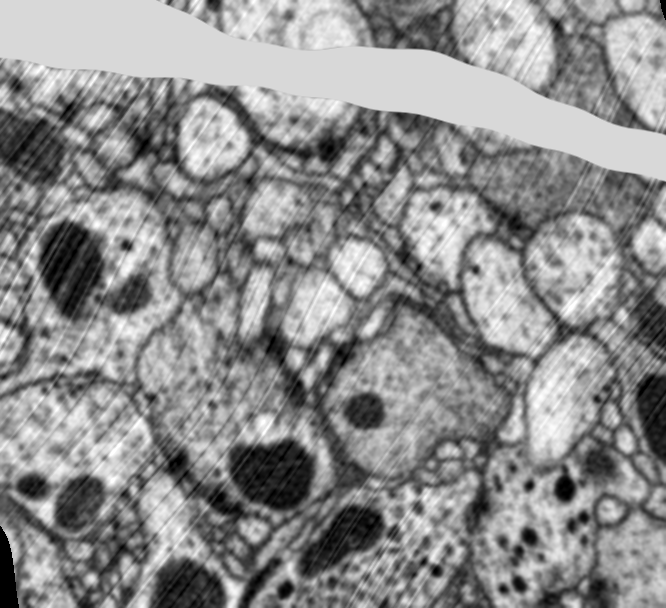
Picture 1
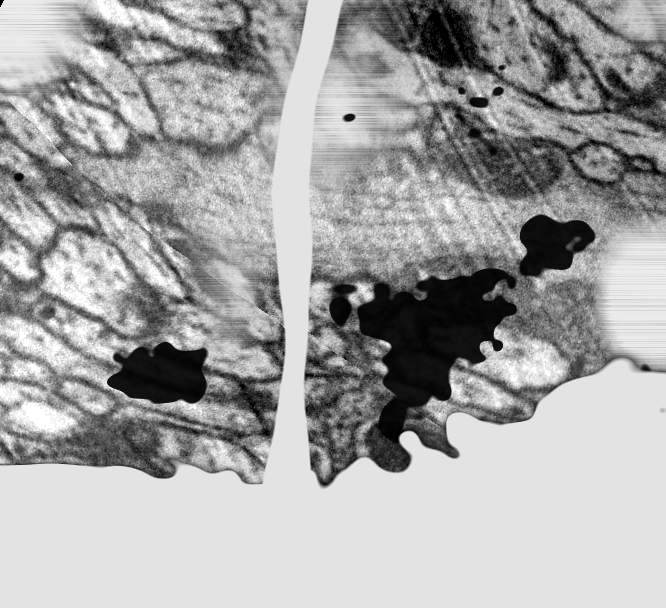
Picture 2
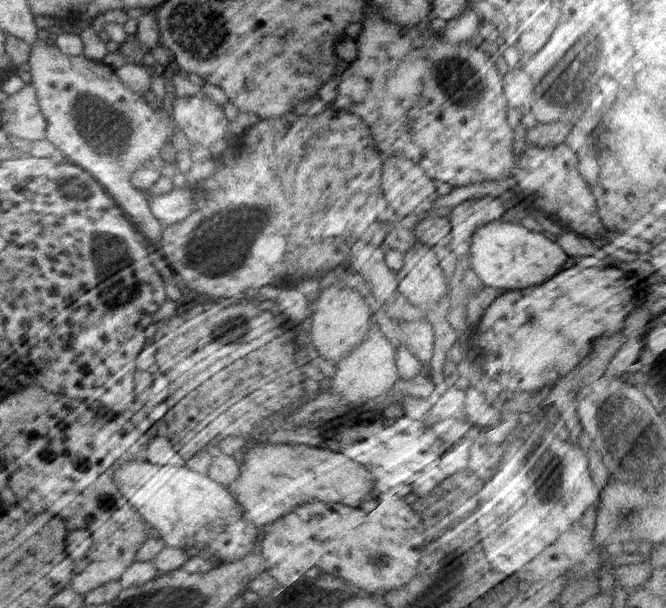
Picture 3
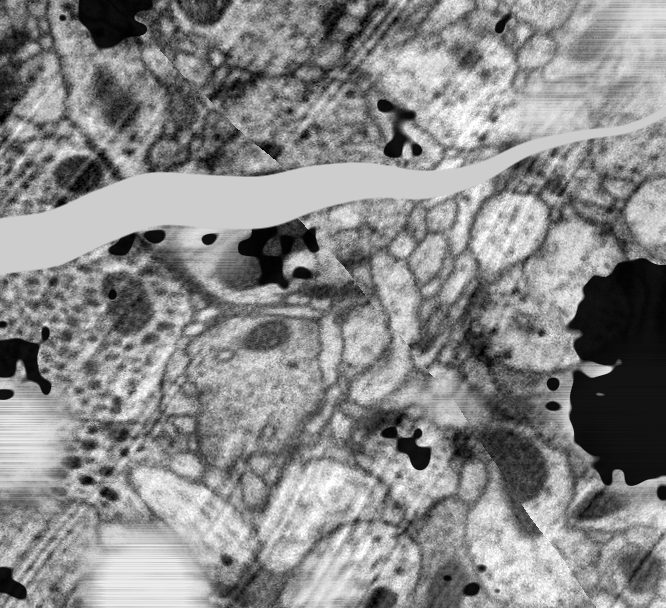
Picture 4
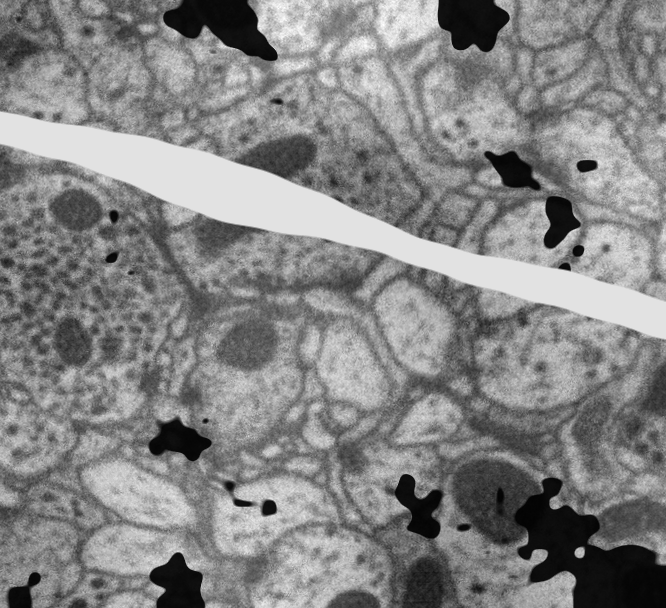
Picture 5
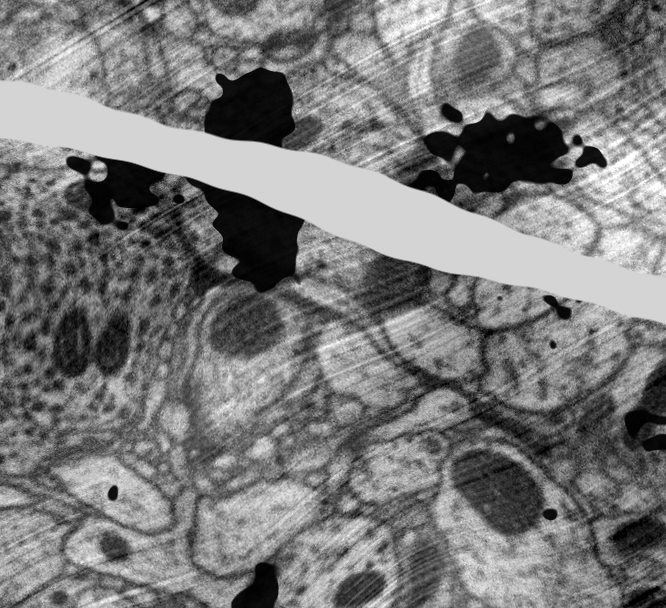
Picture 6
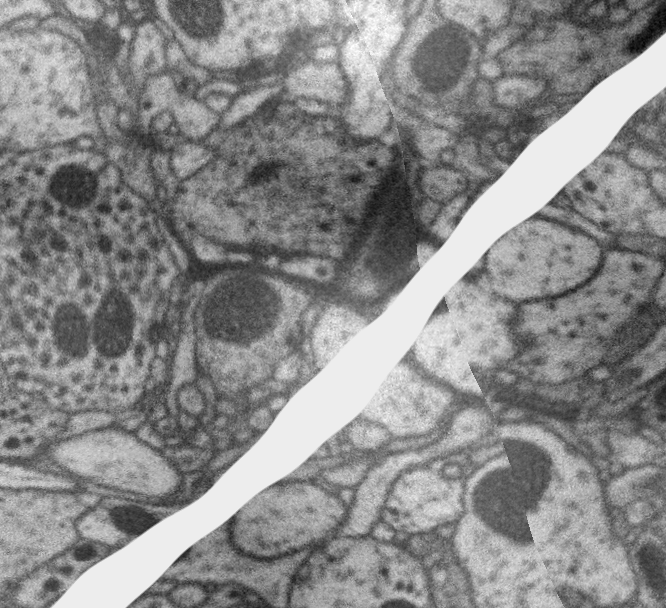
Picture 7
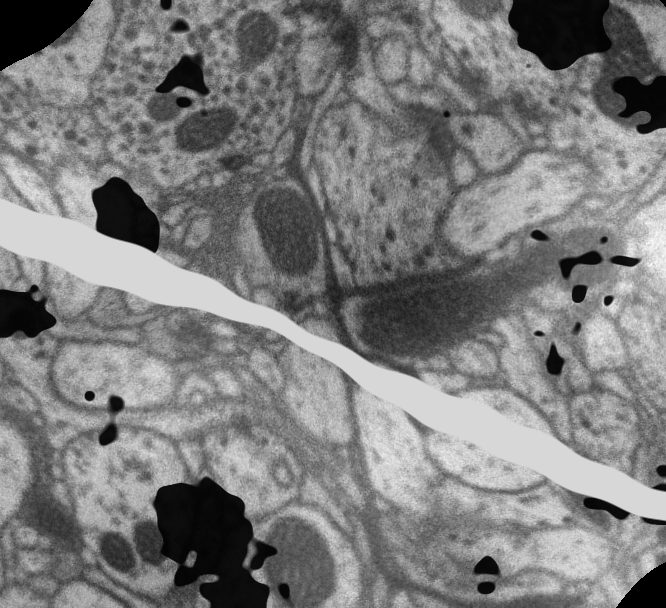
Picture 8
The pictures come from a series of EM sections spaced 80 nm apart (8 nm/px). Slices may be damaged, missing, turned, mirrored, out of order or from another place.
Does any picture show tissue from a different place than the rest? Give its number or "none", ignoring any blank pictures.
2

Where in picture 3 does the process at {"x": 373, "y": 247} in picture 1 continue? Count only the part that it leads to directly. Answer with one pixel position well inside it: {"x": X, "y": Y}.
{"x": 367, "y": 374}

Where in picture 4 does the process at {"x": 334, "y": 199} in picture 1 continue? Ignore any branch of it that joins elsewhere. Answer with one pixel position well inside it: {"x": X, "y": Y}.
{"x": 427, "y": 260}

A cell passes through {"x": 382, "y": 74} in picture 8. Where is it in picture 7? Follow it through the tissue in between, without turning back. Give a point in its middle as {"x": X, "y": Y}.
{"x": 157, "y": 94}

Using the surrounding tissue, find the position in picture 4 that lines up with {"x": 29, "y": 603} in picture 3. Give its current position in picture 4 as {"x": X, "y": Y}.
{"x": 59, "y": 582}

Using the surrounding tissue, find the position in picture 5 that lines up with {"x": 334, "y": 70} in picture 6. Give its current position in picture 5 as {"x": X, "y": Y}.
{"x": 330, "y": 87}

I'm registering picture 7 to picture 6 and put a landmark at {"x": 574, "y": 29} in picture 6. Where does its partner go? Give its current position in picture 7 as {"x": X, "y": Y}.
{"x": 542, "y": 14}

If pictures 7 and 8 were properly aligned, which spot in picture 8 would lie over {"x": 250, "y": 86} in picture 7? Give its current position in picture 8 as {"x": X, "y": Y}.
{"x": 452, "y": 84}

